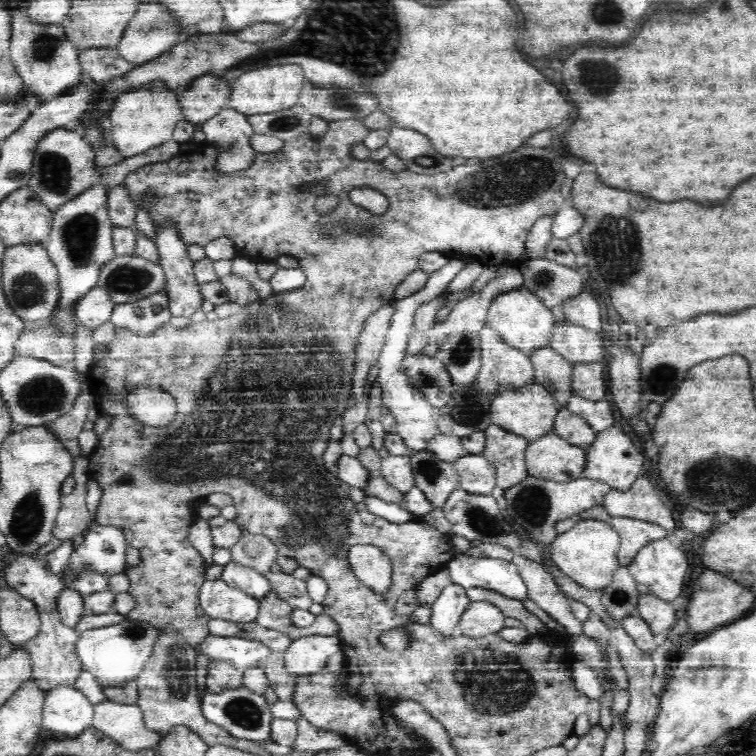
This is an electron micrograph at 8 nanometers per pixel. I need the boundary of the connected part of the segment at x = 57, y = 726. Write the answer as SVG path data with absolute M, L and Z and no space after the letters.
M75 686L50 691L42 708L42 726L50 732L79 736L93 726L93 706Z

